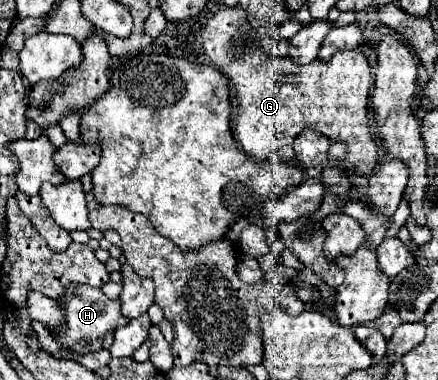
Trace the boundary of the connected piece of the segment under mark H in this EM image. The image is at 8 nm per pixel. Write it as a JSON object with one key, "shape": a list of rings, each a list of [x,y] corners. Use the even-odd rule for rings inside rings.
{"shape":[[[70,285],[70,291],[66,289],[64,295],[60,295],[58,305],[64,311],[64,325],[52,333],[52,337],[62,345],[64,351],[86,355],[86,353],[96,353],[102,349],[102,339],[108,329],[118,329],[122,327],[128,319],[120,313],[120,299],[110,299],[102,293],[102,289],[88,287],[88,285]]]}

